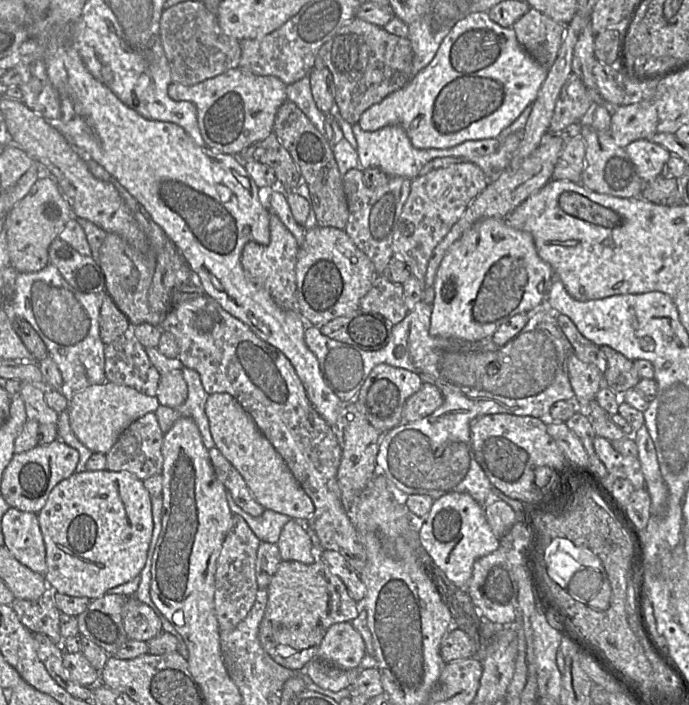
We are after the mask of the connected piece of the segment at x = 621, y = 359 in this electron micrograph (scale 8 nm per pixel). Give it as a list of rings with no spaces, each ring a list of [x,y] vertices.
[[[607,345],[600,346],[600,350],[607,360],[606,371],[603,373],[604,385],[615,394],[623,394],[634,388],[641,378],[633,361]]]

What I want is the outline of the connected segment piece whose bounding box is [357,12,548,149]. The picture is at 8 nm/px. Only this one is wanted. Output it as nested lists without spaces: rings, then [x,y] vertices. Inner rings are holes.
[[[488,12],[472,13],[461,21],[457,22],[452,27],[450,32],[442,40],[436,55],[426,67],[414,74],[408,83],[402,88],[389,94],[379,103],[374,104],[366,109],[360,116],[360,119],[357,123],[364,131],[369,132],[376,131],[385,126],[400,126],[405,130],[412,145],[419,149],[446,149],[457,146],[469,140],[499,138],[500,133],[505,128],[509,127],[520,116],[527,106],[532,105],[537,97],[539,89],[547,78],[547,75],[548,70],[544,69],[535,60],[533,60],[520,46],[517,41],[516,34],[512,28],[504,28],[493,22],[489,17]]]

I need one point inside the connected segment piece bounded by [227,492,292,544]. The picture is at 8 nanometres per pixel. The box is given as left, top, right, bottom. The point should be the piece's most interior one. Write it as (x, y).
(267, 527)

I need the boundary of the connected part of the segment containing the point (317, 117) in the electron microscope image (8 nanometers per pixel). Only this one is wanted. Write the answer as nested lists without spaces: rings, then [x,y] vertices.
[[[308,75],[286,85],[287,100],[295,103],[311,123],[324,136],[326,115],[321,112],[313,99]]]

